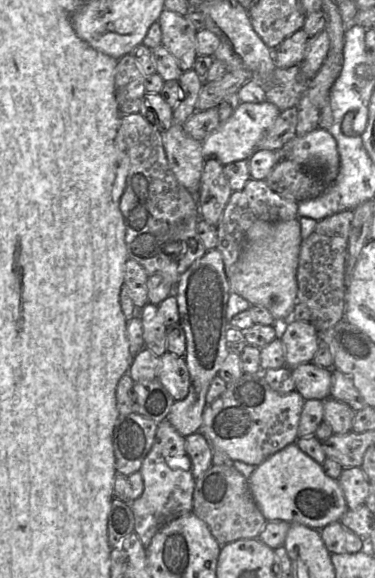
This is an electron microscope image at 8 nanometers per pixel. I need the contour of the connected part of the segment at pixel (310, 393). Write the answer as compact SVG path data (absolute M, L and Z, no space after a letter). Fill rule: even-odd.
M313 362L303 363L291 369L295 382L295 391L305 400L317 399L325 401L331 394L331 369L315 365Z

